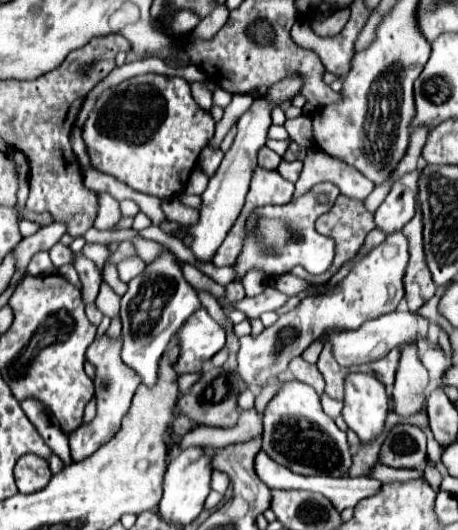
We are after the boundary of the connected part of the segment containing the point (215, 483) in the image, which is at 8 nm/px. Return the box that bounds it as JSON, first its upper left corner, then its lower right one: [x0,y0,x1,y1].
[211,470,229,495]

